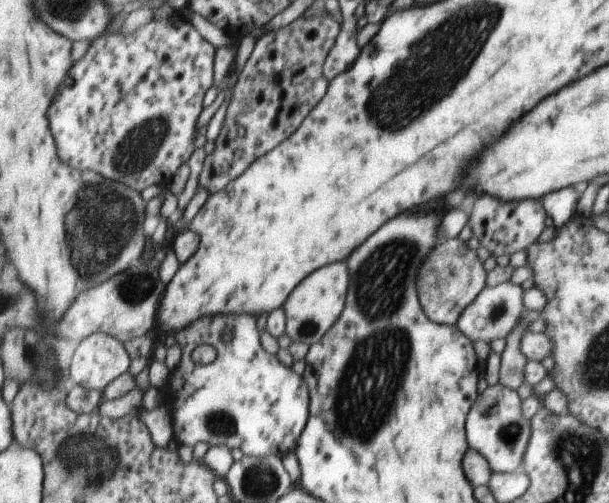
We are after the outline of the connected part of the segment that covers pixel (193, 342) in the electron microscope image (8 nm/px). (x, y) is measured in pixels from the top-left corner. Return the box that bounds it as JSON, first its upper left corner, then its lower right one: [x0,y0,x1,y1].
[160,315,310,457]

